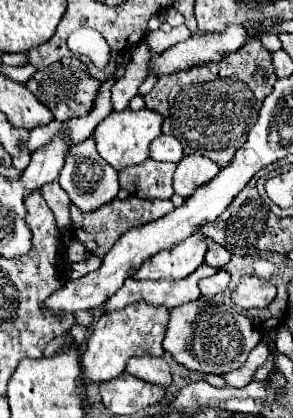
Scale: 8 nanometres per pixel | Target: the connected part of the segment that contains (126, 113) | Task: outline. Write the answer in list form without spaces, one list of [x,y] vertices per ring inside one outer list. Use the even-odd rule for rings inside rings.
[[[125,108],[121,112],[113,110],[93,130],[97,152],[115,170],[121,170],[121,168],[131,166],[131,164],[139,164],[139,162],[149,158],[149,144],[151,144],[153,138],[157,138],[161,134],[161,126],[163,126],[163,116],[159,112],[155,112],[155,110],[149,110],[149,108],[143,108],[143,110],[137,110],[137,112],[131,110],[131,108]]]

